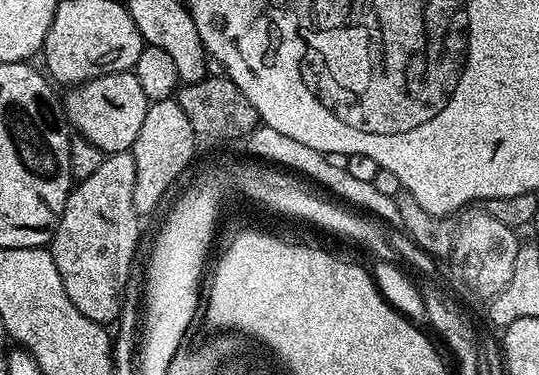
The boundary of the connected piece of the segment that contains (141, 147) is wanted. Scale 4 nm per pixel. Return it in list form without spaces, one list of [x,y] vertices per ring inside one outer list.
[[[174,97],[148,105],[141,132],[133,140],[129,153],[137,164],[137,180],[133,184],[133,208],[141,216],[155,210],[155,205],[163,198],[163,193],[178,180],[179,174],[187,170],[187,165],[195,158],[197,135],[190,124],[181,104]]]

